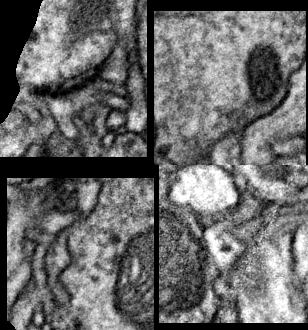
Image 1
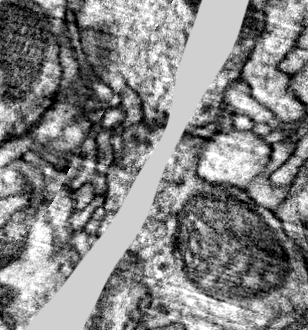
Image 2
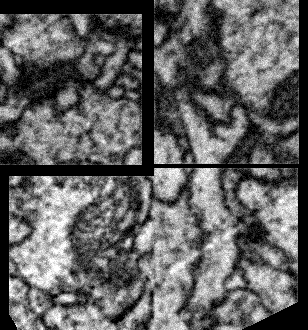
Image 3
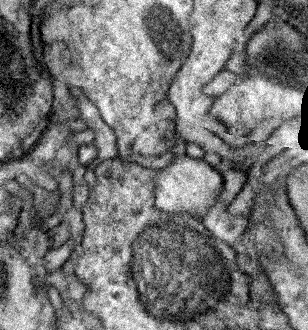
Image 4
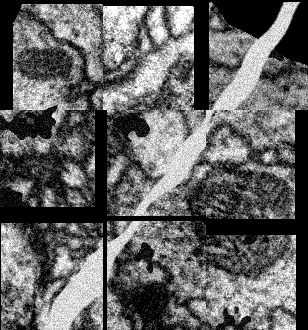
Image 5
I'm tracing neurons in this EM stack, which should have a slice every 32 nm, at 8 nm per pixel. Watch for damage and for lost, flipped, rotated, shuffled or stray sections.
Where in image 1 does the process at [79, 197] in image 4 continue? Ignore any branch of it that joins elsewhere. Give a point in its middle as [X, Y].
[93, 147]

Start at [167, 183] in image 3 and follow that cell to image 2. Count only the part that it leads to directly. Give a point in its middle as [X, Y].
[234, 159]

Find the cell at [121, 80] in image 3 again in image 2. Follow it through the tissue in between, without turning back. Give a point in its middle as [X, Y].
[117, 115]

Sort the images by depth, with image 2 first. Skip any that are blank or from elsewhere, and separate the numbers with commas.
2, 4, 1, 5, 3

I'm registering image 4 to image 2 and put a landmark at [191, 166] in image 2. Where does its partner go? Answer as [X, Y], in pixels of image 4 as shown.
[149, 197]

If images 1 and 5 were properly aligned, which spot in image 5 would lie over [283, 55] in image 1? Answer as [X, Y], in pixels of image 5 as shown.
[37, 44]

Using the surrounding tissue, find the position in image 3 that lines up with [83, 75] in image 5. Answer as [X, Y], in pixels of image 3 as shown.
[255, 130]

